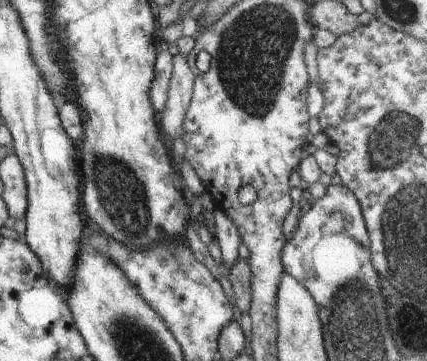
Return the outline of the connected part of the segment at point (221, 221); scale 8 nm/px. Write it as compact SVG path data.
M215 208L215 239L219 242L223 262L231 268L232 264L238 259L238 248L241 246L241 239L237 225L221 209Z

